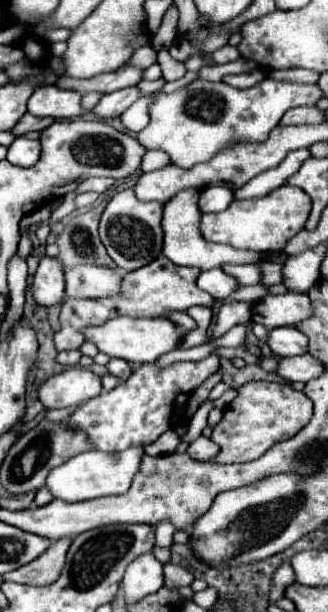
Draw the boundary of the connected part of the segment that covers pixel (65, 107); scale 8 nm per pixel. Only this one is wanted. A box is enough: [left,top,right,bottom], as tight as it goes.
[27,85,89,119]

